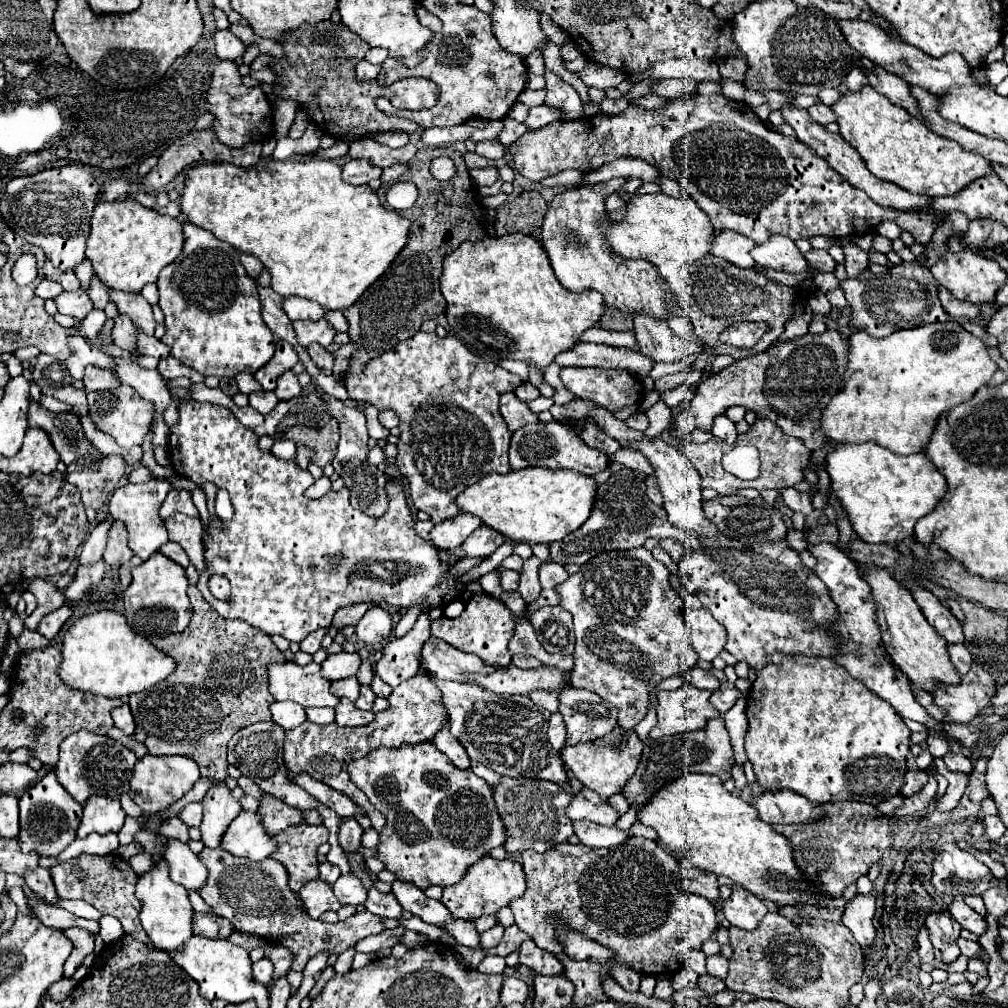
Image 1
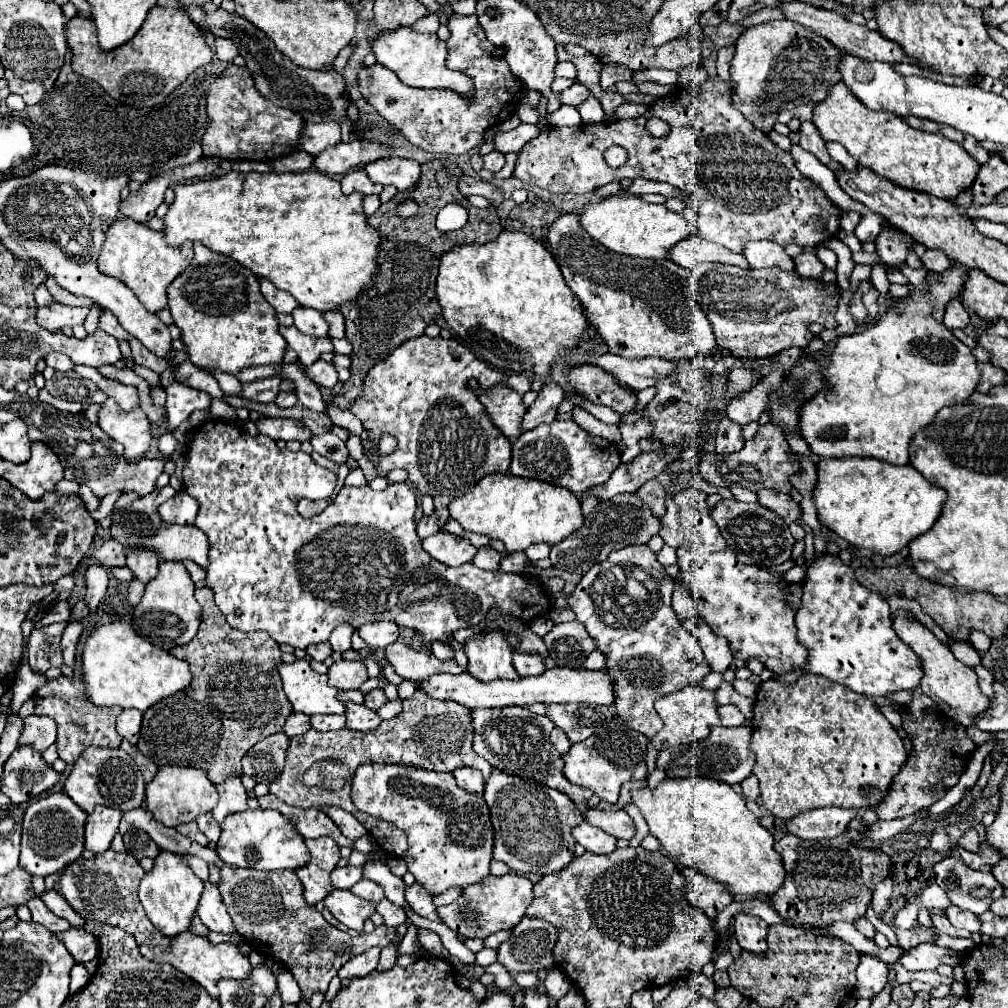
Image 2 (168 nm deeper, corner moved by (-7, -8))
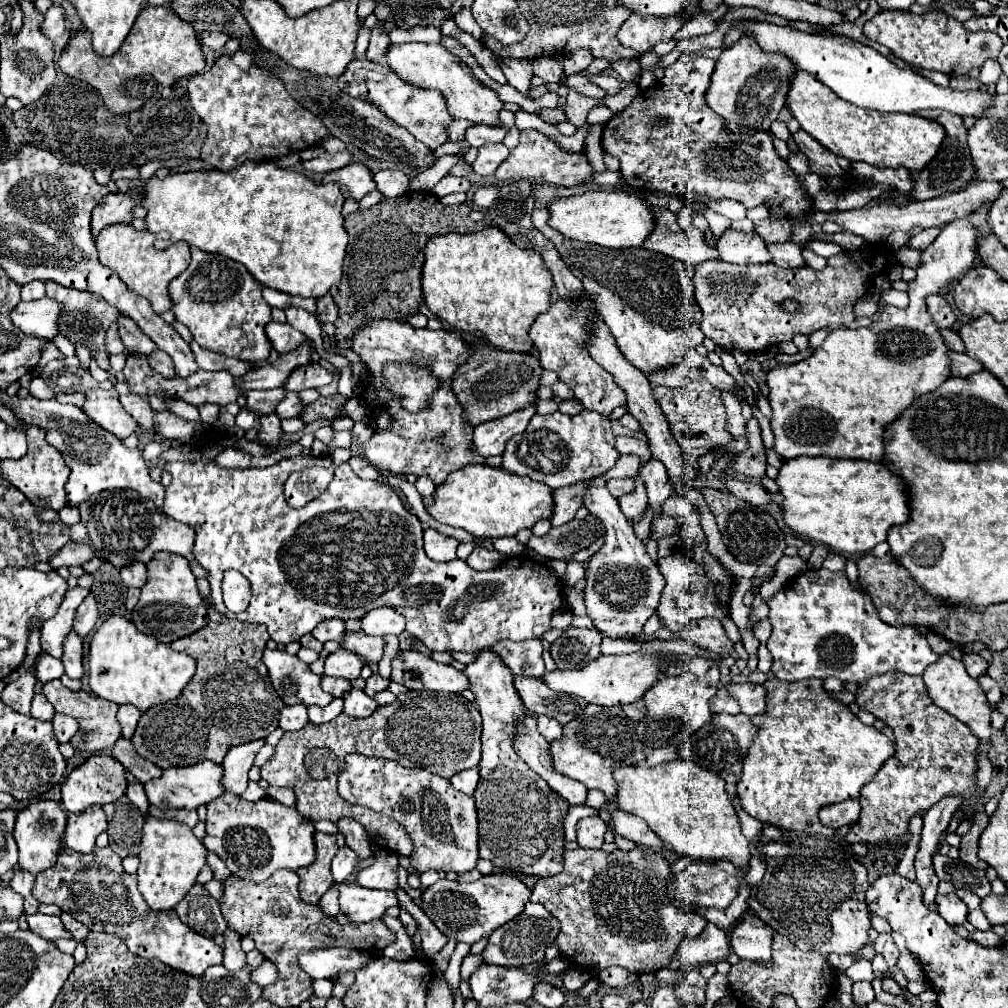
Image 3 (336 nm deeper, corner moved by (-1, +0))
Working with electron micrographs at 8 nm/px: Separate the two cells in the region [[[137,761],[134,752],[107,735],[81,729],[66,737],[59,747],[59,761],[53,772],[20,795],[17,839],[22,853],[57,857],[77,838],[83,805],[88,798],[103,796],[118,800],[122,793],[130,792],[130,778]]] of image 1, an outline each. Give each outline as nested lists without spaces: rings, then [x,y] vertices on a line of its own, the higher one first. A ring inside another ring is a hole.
[[[81,729],[62,741],[59,747],[59,761],[54,766],[53,773],[67,794],[71,795],[75,802],[84,805],[92,796],[118,800],[122,793],[129,793],[130,778],[137,761],[134,752],[121,742],[114,741],[107,735],[97,735],[87,729]]]
[[[53,772],[25,790],[19,798],[20,831],[17,837],[22,853],[39,857],[57,857],[77,838],[78,826],[83,816],[83,805],[75,802],[66,789],[58,783]]]

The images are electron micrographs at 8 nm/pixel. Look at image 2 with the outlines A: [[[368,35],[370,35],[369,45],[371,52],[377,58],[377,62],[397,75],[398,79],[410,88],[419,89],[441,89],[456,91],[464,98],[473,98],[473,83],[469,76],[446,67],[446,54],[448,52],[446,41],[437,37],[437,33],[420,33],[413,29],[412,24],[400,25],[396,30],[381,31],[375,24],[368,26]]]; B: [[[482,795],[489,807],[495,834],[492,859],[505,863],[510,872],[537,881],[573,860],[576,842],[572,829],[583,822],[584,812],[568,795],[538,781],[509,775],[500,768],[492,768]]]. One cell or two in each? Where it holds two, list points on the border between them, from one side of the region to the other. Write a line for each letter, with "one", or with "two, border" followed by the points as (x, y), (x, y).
A: one
B: one

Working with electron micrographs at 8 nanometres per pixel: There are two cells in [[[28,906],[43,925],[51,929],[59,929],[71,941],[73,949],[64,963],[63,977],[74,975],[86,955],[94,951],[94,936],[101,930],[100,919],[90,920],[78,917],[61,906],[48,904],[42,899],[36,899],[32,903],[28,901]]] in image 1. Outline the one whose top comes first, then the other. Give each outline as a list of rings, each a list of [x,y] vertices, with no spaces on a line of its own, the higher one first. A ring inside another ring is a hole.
[[[36,899],[32,903],[28,901],[28,906],[32,914],[36,916],[36,919],[51,929],[59,929],[62,932],[70,927],[81,927],[87,929],[93,935],[98,934],[101,930],[100,919],[90,920],[78,917],[61,906],[48,904],[46,901],[42,901],[42,899]]]
[[[70,927],[62,931],[63,935],[71,941],[73,949],[64,963],[63,977],[68,978],[74,975],[78,967],[82,965],[86,955],[94,951],[95,940],[93,933],[81,927]]]

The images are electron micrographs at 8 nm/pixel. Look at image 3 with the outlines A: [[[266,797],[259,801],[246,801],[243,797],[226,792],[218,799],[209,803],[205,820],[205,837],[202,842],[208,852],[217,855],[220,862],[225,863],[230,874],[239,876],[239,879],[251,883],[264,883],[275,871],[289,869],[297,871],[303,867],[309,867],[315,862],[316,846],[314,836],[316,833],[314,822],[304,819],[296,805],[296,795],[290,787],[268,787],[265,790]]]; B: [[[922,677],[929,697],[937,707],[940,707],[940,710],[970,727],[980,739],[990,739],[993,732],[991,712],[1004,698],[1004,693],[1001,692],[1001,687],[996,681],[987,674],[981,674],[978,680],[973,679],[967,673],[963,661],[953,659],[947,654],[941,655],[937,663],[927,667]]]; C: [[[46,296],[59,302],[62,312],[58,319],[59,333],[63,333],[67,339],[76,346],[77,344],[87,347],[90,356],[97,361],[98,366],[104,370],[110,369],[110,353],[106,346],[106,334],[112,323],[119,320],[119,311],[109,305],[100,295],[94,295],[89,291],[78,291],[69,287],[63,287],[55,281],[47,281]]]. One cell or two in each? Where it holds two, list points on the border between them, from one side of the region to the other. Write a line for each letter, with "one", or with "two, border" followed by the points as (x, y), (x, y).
A: two, border (266, 796), (283, 804), (293, 806)
B: two, border (978, 680), (988, 705), (992, 709)
C: one

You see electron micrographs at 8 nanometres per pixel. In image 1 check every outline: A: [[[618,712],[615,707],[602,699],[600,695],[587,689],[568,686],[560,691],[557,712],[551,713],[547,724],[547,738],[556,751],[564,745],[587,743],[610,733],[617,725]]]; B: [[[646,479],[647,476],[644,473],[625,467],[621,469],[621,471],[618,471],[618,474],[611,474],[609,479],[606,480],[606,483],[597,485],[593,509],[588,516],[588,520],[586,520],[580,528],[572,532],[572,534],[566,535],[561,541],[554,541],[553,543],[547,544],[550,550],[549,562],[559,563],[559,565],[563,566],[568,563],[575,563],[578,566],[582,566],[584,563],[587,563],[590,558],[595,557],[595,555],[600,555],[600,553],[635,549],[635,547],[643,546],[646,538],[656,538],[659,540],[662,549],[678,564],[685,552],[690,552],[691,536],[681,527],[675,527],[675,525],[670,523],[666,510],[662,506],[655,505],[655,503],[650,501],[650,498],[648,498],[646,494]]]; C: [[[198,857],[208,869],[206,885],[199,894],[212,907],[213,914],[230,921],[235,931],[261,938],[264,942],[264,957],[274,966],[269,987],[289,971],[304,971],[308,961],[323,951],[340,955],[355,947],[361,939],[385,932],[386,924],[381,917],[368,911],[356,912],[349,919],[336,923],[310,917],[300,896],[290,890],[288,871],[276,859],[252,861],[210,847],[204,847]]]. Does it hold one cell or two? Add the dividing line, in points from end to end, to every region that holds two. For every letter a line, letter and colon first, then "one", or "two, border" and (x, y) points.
A: two, border (557, 712), (562, 718), (565, 730), (565, 744)
B: two, border (659, 540), (666, 537), (674, 538), (685, 551)
C: two, border (264, 942), (282, 945), (290, 952), (292, 961), (289, 968), (291, 970)

